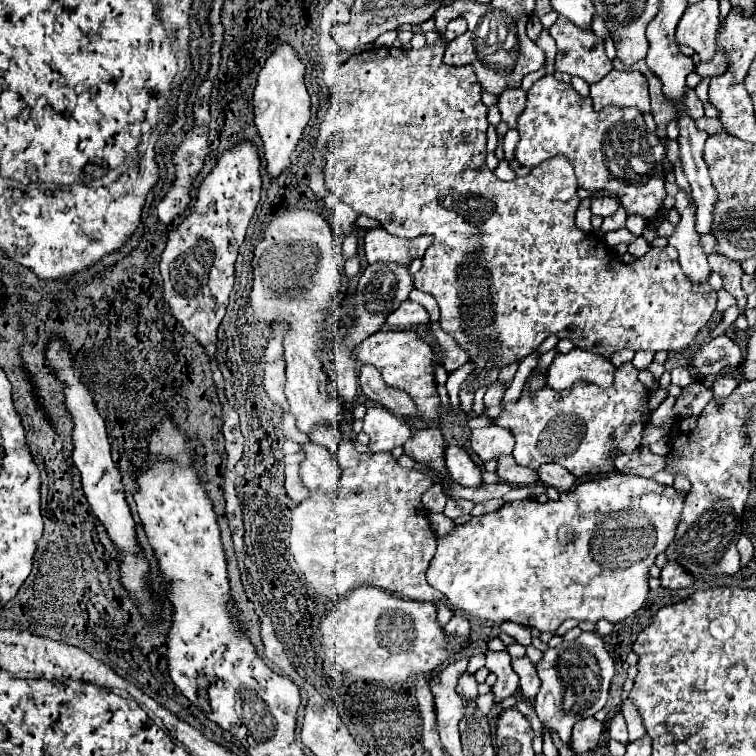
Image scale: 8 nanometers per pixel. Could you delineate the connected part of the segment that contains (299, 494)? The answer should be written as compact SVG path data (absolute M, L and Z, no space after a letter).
M286 466L286 482L284 482L284 486L286 486L286 494L296 504L302 502L302 500L306 500L308 490L306 490L306 486L302 484L302 480L298 476L298 466Z

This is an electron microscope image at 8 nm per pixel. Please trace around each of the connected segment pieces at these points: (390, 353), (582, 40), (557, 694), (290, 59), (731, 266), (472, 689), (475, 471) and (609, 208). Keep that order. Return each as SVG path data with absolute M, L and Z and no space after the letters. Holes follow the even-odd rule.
M380 330L380 332L368 336L366 340L362 340L362 344L358 344L354 348L354 358L360 364L376 366L388 386L406 392L414 400L418 414L414 418L406 420L410 424L410 428L426 430L430 422L436 422L436 424L440 422L440 398L436 392L434 364L432 364L434 350L414 330Z
M558 16L556 24L548 30L556 40L556 70L570 76L580 76L588 84L594 84L612 70L612 60L604 52L604 42L592 32L582 32L564 16Z
M582 632L578 638L574 640L564 640L560 646L556 648L548 648L544 652L544 658L536 664L538 676L542 680L540 692L534 698L534 712L538 714L542 726L546 732L554 732L562 744L566 748L570 748L570 738L572 738L572 728L578 720L594 716L598 710L604 708L606 698L608 698L608 688L610 682L614 678L614 660L610 658L604 640L596 634L596 632ZM586 652L590 658L596 660L598 664L598 686L596 686L596 694L594 696L580 696L580 682L584 678L584 670L580 664L580 654Z
M282 42L276 46L276 50L268 56L264 68L258 74L258 82L254 88L254 122L258 128L258 134L264 142L264 158L266 158L266 170L272 178L276 178L288 164L290 154L294 152L304 126L310 120L310 94L306 90L306 66L296 56L296 50Z
M712 252L712 256L708 256L708 262L710 262L712 272L718 272L722 276L724 290L728 290L732 296L738 298L738 308L740 308L740 312L744 312L742 308L746 304L746 294L740 288L740 278L744 276L744 270L740 268L740 262L726 260L718 252Z
M462 672L460 674L460 678L458 678L458 694L462 696L462 698L470 698L470 700L474 700L476 696L478 696L478 684L476 684L476 678L472 676L472 674L468 674L468 672Z
M456 444L446 446L446 468L450 478L460 486L478 488L482 486L482 468L476 466L466 450Z
M596 198L592 200L592 214L598 216L610 216L620 208L620 202L616 198Z

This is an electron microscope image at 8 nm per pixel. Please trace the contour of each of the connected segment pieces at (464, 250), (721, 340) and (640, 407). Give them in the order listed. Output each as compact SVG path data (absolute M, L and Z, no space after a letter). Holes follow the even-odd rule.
M458 18L458 20L452 20L450 24L448 24L448 28L446 28L446 32L444 32L444 40L438 40L434 46L426 46L426 48L420 48L420 50L400 50L400 48L372 48L372 50L366 50L366 52L360 52L360 54L354 54L354 56L350 56L342 66L340 66L340 70L338 70L338 96L342 98L340 100L340 110L338 110L338 114L336 114L336 131L332 136L330 136L330 140L328 140L328 156L326 156L326 166L324 166L324 176L326 176L326 188L330 190L330 192L334 192L340 200L344 200L346 204L350 204L352 208L354 208L354 212L356 214L366 214L366 216L370 216L370 218L376 218L376 220L380 220L380 224L382 224L382 228L386 228L390 234L394 234L394 236L406 236L406 238L414 238L414 236L420 236L420 234L434 234L434 242L432 242L432 246L426 250L426 254L424 254L424 258L422 258L422 268L420 268L420 272L414 276L414 286L418 288L418 290L424 290L424 292L430 292L434 298L436 298L436 302L438 302L438 306L440 306L440 326L442 326L442 330L446 332L446 334L450 334L454 340L456 340L456 344L470 356L470 362L474 364L474 372L472 372L472 376L466 380L466 384L468 386L474 386L474 382L476 380L480 380L482 378L482 374L488 374L492 368L498 368L498 370L502 370L502 368L506 368L508 364L512 364L512 362L518 362L518 350L534 350L534 348L538 348L542 343L542 340L546 340L548 336L552 336L552 334L556 334L558 338L570 338L570 340L574 343L574 345L580 349L591 351L593 353L598 353L603 355L606 358L609 358L614 352L618 352L618 350L622 350L622 348L630 348L630 350L652 350L652 352L658 352L658 350L666 350L666 352L682 352L682 350L686 350L690 344L692 344L692 340L696 338L696 334L702 330L702 326L706 326L706 322L710 320L710 316L712 316L712 312L716 310L716 298L718 298L718 294L712 290L712 288L696 288L694 284L690 284L690 280L686 280L686 276L682 274L682 270L680 270L680 264L678 264L678 254L676 254L676 248L650 248L642 258L638 258L638 260L634 260L632 264L624 264L622 260L620 260L620 256L614 252L614 250L608 250L608 246L604 244L604 240L602 238L598 238L598 236L594 236L594 234L586 234L586 232L582 232L578 226L576 226L576 222L574 222L574 216L576 216L576 210L578 210L578 204L580 204L580 198L578 198L578 194L576 194L576 188L578 188L578 184L576 184L576 176L574 176L574 170L572 170L572 164L566 160L566 156L552 156L552 158L548 158L548 160L544 160L542 164L538 164L538 166L534 166L534 168L530 168L530 172L526 174L526 176L520 176L520 178L516 178L516 180L512 180L512 182L502 182L502 180L498 180L496 178L496 174L486 166L486 131L488 128L488 120L487 120L487 107L484 106L484 102L480 100L480 94L482 94L482 88L480 88L480 84L478 84L478 78L474 76L474 70L470 68L470 66L448 66L448 64L444 64L442 62L442 52L444 52L444 46L446 46L446 40L452 40L454 36L458 36L458 34L462 34L462 32L466 32L466 20L462 20L462 18ZM472 254L474 254L474 258L476 258L476 264L482 264L486 270L488 270L488 274L490 274L490 286L488 288L472 288L472 272L464 272L466 270L466 266L470 266L472 264Z
M720 334L694 354L692 366L698 370L698 374L708 376L708 374L720 374L722 370L738 366L740 362L742 362L740 346L726 334Z
M628 362L616 368L614 384L606 390L582 382L562 392L550 386L536 392L524 388L516 402L504 404L504 412L496 422L512 430L516 438L514 460L518 464L538 470L542 464L556 462L576 478L594 478L612 474L616 456L634 452L640 446L644 422L652 414L648 400L650 390L638 380L638 370Z

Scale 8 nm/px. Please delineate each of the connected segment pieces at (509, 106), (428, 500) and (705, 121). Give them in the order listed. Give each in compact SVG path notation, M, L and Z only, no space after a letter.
M506 88L498 96L498 108L502 112L502 120L508 124L508 128L516 128L518 116L526 108L526 92L520 88Z
M439 483L432 486L422 496L422 504L427 511L438 512L438 504L446 504L447 497L443 494L443 488Z
M702 116L696 120L696 126L708 134L718 134L722 130L722 122L718 118L708 118L708 116Z

